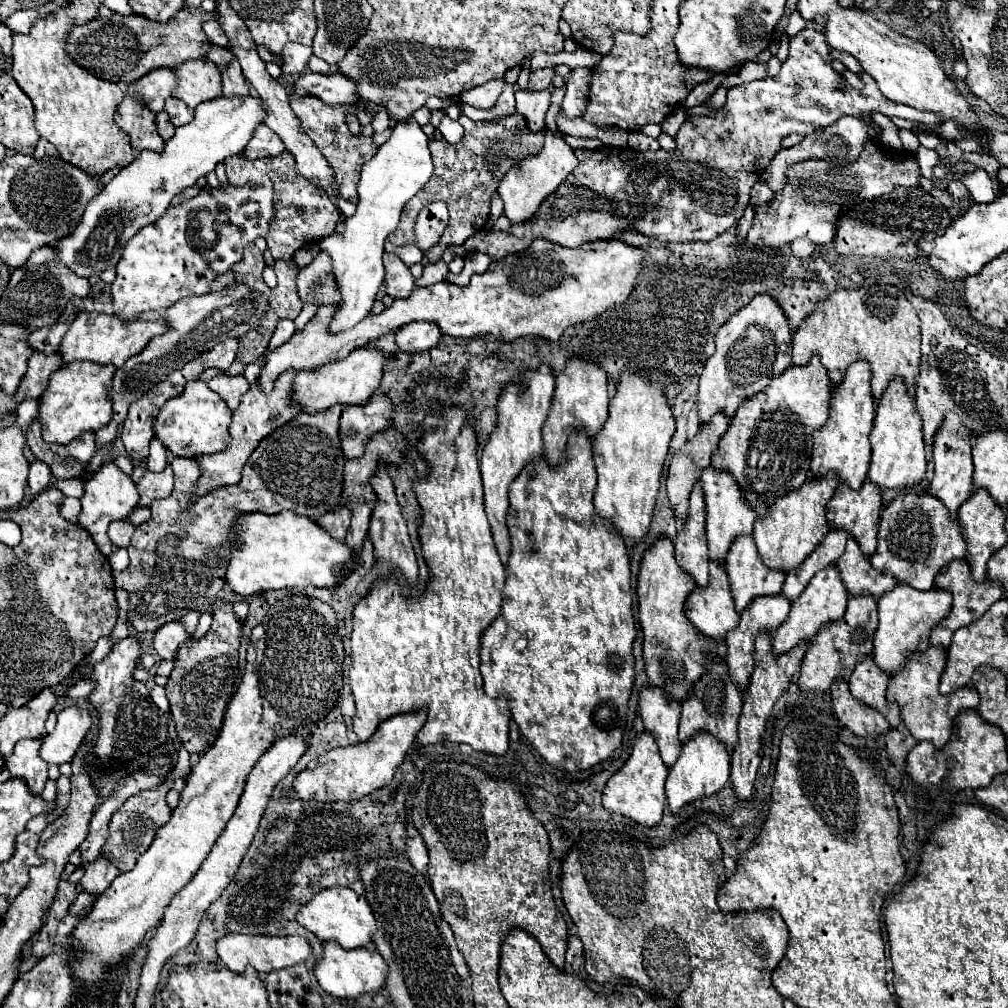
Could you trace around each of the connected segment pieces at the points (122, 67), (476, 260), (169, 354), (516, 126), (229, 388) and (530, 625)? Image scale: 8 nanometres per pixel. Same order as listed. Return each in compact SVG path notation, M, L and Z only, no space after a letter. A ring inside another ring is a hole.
M200 7L183 8L169 22L153 22L143 16L119 16L113 18L95 18L85 26L77 26L71 30L67 38L67 52L73 60L87 68L89 72L107 78L111 82L131 84L145 76L149 70L157 66L181 66L193 58L205 58L211 42L203 32L203 24L210 19L217 19L215 12L205 12Z
M471 252L471 254L467 254L463 272L461 272L459 276L455 276L455 274L449 272L445 280L447 280L447 282L453 282L453 284L465 284L465 282L469 282L469 278L471 278L473 274L485 272L485 270L489 268L489 264L491 264L491 256L489 256L489 254L485 254L485 252Z
M233 284L219 292L189 296L181 302L175 302L167 310L167 322L171 324L171 332L153 338L153 342L149 342L149 346L141 354L129 358L121 368L117 368L113 376L113 386L109 390L109 398L113 400L113 420L109 422L109 426L95 432L97 450L113 442L117 426L123 422L131 402L141 398L141 394L145 394L157 382L165 380L165 376L177 370L177 366L183 366L185 362L197 358L205 350L211 350L217 342L223 342L227 338L239 338L251 330L257 330L267 308L268 301L265 295L255 292L245 284Z
M461 114L459 124L465 128L465 134L459 144L449 144L445 138L429 140L429 150L435 164L433 178L405 204L401 222L397 230L389 236L389 240L397 246L415 244L415 220L419 210L437 200L445 202L449 208L449 228L443 232L443 238L433 248L433 252L425 252L425 258L429 262L441 260L441 254L445 250L449 250L451 246L461 246L467 238L485 228L485 224L489 222L491 196L497 192L497 186L503 180L503 176L515 166L519 166L525 158L539 154L545 140L545 130L531 132L521 114L497 118L489 124L473 122L465 114Z
M217 376L213 378L213 382L209 382L209 388L217 392L231 410L235 410L239 406L241 396L249 390L249 382L245 380L245 376L235 376L235 378Z
M577 432L569 438L567 444L567 460L561 462L557 468L549 468L545 458L537 462L537 466L529 466L517 476L517 482L509 488L509 514L507 526L511 532L513 552L507 564L507 580L503 588L503 606L501 616L485 630L481 638L481 674L483 674L483 690L491 698L507 698L513 720L517 722L521 734L531 742L531 746L541 754L541 758L563 772L579 772L593 768L595 764L611 758L615 750L623 742L623 728L625 728L625 714L627 702L635 682L635 658L633 658L633 640L637 634L635 620L633 620L633 596L631 596L631 572L629 572L629 556L627 548L621 542L613 542L609 538L609 530L605 530L605 522L597 518L593 506L595 494L595 464L591 458L591 442L583 432Z

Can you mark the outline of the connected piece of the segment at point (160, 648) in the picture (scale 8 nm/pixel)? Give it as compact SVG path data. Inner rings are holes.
M179 620L169 622L155 632L155 638L153 638L155 640L155 652L165 660L173 658L177 654L177 648L181 646L181 642L185 642L187 638L189 638L189 634Z

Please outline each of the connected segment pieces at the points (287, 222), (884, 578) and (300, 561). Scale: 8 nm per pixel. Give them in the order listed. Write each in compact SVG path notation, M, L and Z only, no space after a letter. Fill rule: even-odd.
M289 150L273 158L257 158L257 160L249 160L241 152L241 154L235 154L233 158L227 158L223 164L227 170L229 182L233 182L235 186L243 186L249 182L257 184L261 182L263 174L267 174L273 180L277 188L277 218L273 220L271 232L265 236L265 240L275 260L291 260L297 248L311 246L317 240L325 238L327 234L333 234L335 222L339 218L337 208L329 202L329 198L323 198L321 190L317 190L313 182L295 174L295 158L293 154L289 154Z
M849 538L847 548L835 566L841 574L841 580L845 582L849 596L883 596L885 592L891 592L897 584L893 582L891 574L881 574L879 570L873 570L869 560L861 554L857 542L853 542L853 538Z
M251 512L241 516L239 528L243 544L231 554L225 582L243 596L279 588L333 588L343 578L345 566L355 558L355 552L345 542L335 540L315 520L293 512L279 512L275 516Z

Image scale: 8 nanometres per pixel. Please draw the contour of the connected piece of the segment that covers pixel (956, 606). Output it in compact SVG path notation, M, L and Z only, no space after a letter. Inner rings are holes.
M961 560L961 562L951 562L949 566L945 566L945 568L937 574L937 578L935 578L935 588L939 588L939 590L949 590L949 592L953 594L951 612L949 612L939 624L933 626L931 636L929 636L931 646L943 648L943 650L949 648L951 638L953 638L953 634L955 634L957 628L967 626L967 624L971 624L973 620L981 618L983 612L1003 596L1003 589L997 581L985 580L985 582L981 582L981 584L979 584L979 582L973 582L965 560Z

